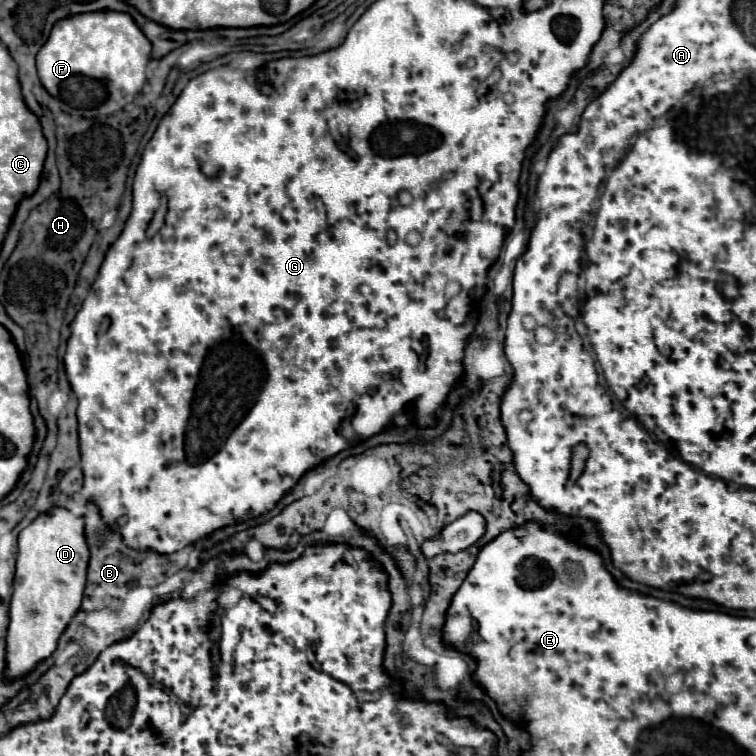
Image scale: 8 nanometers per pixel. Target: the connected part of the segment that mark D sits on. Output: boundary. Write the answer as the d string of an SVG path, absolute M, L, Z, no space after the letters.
M51 507L19 533L17 571L9 611L11 623L7 631L7 679L27 675L39 661L55 651L59 635L81 607L87 565L89 545L83 515L75 515L63 507Z

